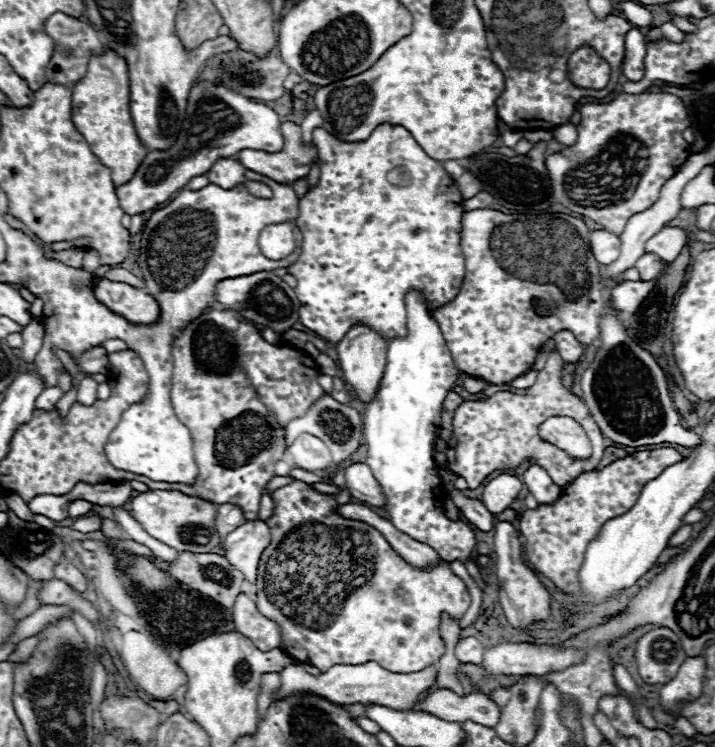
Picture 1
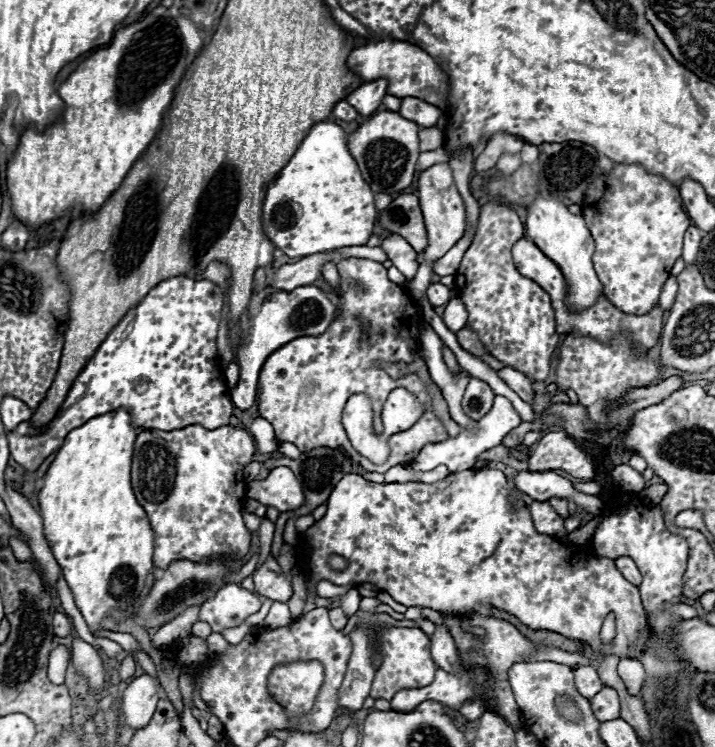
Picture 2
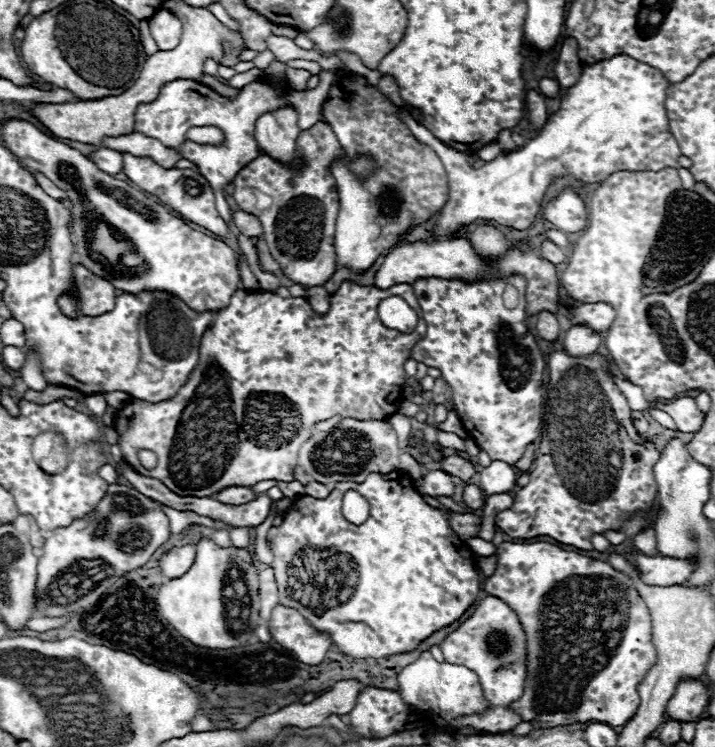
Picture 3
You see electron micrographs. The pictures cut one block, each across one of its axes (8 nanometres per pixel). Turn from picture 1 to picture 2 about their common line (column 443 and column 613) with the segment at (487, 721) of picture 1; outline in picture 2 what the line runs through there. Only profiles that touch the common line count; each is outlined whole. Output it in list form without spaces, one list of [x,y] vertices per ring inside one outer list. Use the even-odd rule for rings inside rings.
[[[602,688],[596,696],[590,698],[594,716],[598,720],[616,720],[620,718],[620,700],[614,688]]]

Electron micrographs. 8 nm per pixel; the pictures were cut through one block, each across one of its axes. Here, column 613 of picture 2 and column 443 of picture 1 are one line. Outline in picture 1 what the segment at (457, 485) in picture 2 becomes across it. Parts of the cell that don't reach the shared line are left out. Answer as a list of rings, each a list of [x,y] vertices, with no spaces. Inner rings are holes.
[[[296,480],[278,488],[272,492],[272,498],[276,508],[266,520],[272,532],[272,542],[260,556],[258,578],[254,583],[244,580],[241,593],[256,597],[258,610],[280,626],[282,648],[294,660],[312,664],[320,672],[326,672],[336,664],[364,664],[364,660],[376,660],[382,668],[388,668],[388,672],[418,672],[420,668],[436,664],[442,658],[444,640],[438,632],[440,616],[444,612],[460,616],[470,606],[470,594],[464,582],[452,574],[446,560],[440,560],[440,564],[430,570],[412,568],[388,544],[388,540],[376,532],[376,528],[360,520],[338,516],[332,510],[336,506],[334,496],[318,494],[304,482]],[[306,526],[310,528],[310,544],[282,544],[286,540],[284,536],[290,536],[290,530],[294,532]]]

